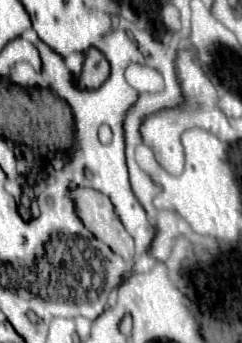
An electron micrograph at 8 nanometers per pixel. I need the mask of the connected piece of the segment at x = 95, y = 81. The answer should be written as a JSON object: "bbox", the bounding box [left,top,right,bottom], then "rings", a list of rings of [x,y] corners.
{"bbox":[78,48,110,88],"rings":[[[90,48],[86,52],[86,62],[84,62],[84,68],[78,76],[80,80],[80,86],[82,88],[98,88],[104,84],[104,80],[110,76],[110,64],[108,60],[104,58],[104,54],[98,50],[98,48]]]}

